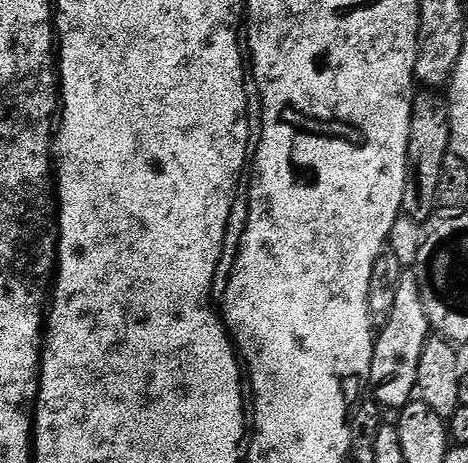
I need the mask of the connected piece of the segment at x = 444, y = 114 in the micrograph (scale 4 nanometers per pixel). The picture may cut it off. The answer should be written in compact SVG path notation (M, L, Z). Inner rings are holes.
M422 88L414 95L410 139L406 157L406 183L402 214L420 223L427 223L435 217L439 209L438 189L440 188L440 168L450 149L450 103L445 93L434 88Z

